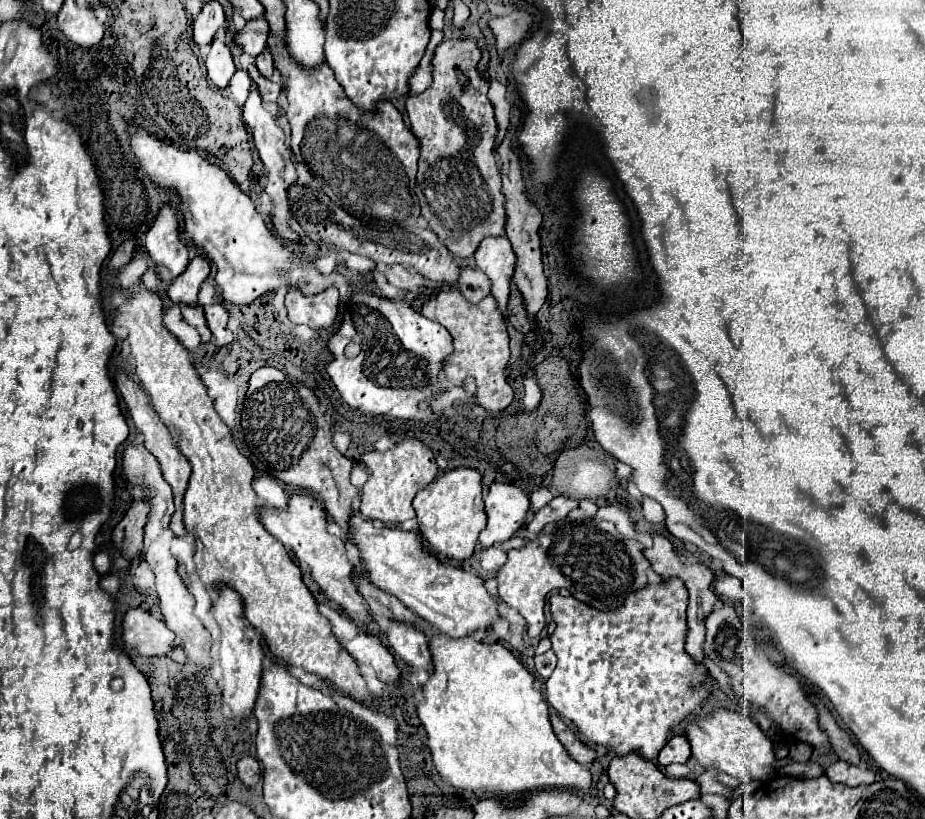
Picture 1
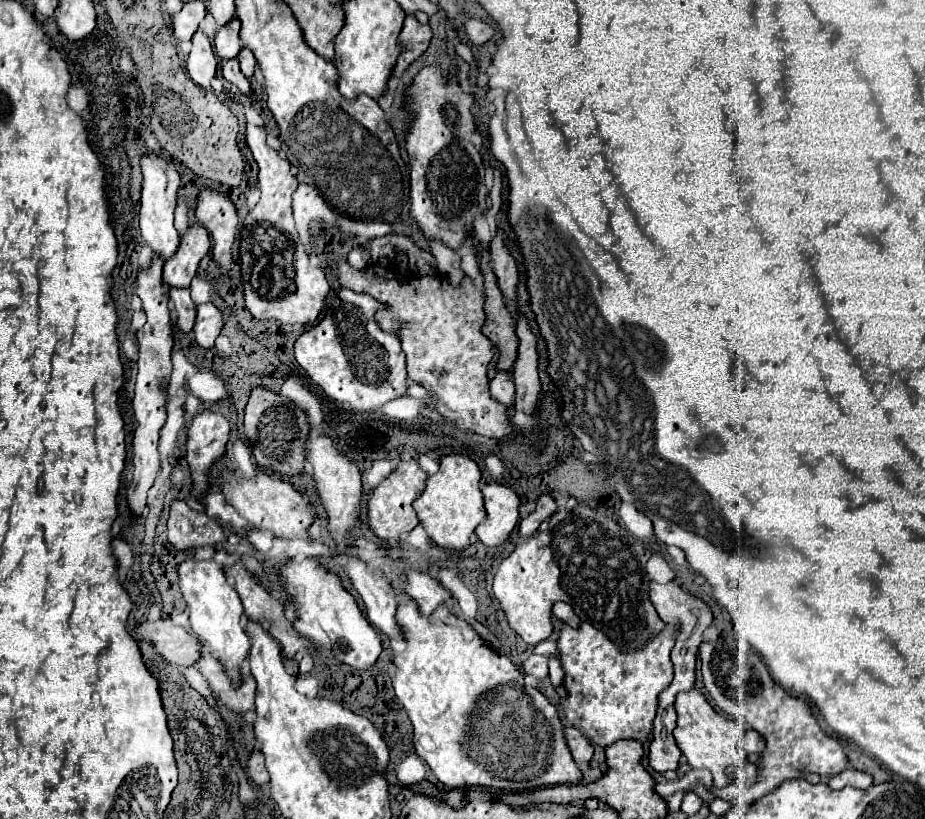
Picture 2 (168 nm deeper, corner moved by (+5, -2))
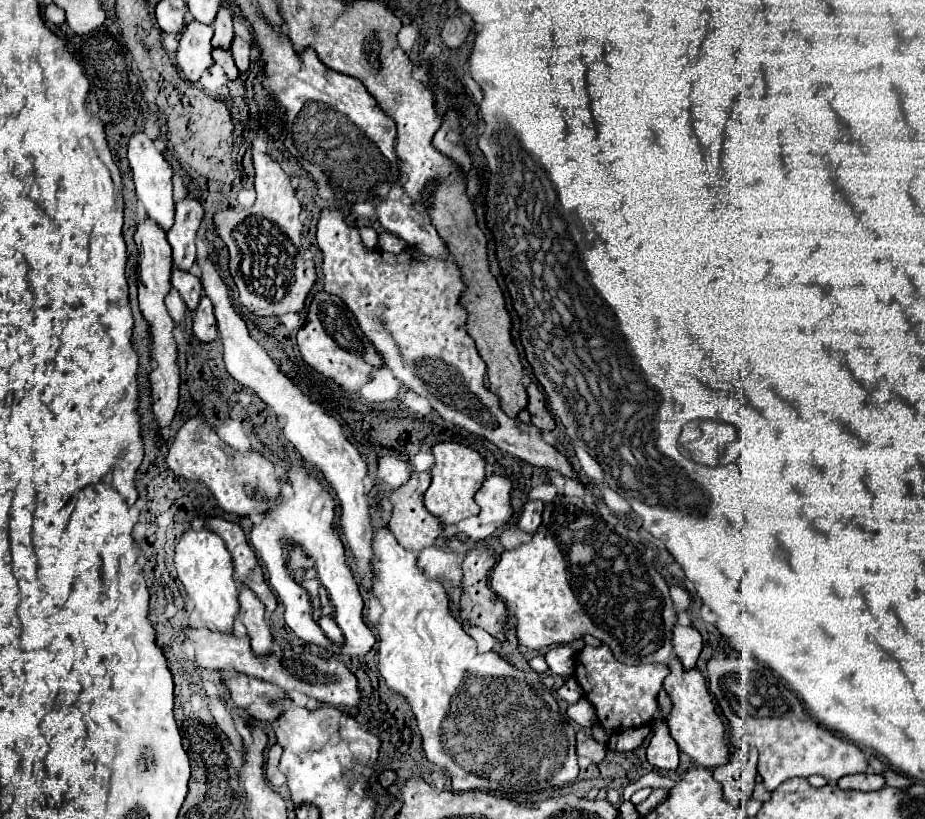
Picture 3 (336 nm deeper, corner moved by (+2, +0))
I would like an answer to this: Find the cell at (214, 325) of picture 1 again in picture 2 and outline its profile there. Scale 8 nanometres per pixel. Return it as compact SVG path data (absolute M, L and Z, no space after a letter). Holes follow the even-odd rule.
M213 303L197 305L197 319L195 319L195 327L193 327L197 345L201 345L205 349L213 347L217 335L221 333L221 327L223 327L221 311Z

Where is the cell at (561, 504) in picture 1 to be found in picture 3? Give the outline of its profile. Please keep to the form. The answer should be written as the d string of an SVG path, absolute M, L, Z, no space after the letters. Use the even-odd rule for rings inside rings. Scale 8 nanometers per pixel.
M542 501L524 503L524 513L516 521L516 525L526 533L534 533L538 529L538 525L542 523L542 511L544 511L544 503Z

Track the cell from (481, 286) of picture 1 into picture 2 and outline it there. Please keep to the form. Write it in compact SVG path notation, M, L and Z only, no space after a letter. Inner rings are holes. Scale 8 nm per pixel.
M429 239L429 253L435 257L437 261L437 269L449 279L453 281L453 285L459 285L461 283L461 275L463 275L463 269L461 269L461 257L449 249L447 245L441 245L439 239Z

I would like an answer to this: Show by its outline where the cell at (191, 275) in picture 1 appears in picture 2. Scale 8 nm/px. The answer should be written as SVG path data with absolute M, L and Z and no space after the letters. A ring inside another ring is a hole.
M193 223L189 225L187 233L181 235L181 243L173 257L165 261L163 269L163 279L169 287L189 287L191 279L195 277L199 261L205 257L209 251L209 233L199 225Z

